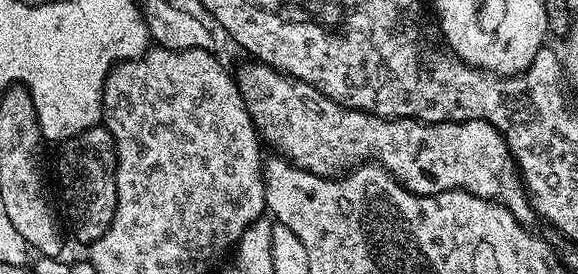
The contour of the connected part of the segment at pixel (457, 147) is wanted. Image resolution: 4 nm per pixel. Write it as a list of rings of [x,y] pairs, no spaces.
[[[247,60],[237,74],[239,95],[251,113],[251,121],[262,139],[297,168],[320,174],[322,178],[342,175],[356,166],[374,164],[383,166],[404,188],[414,194],[440,194],[446,190],[464,190],[505,207],[521,223],[531,224],[537,215],[527,196],[527,187],[515,164],[515,157],[507,146],[503,133],[485,120],[469,122],[418,122],[416,118],[382,118],[364,110],[352,110],[331,98],[326,98],[317,88],[288,74],[282,74],[258,60]]]

